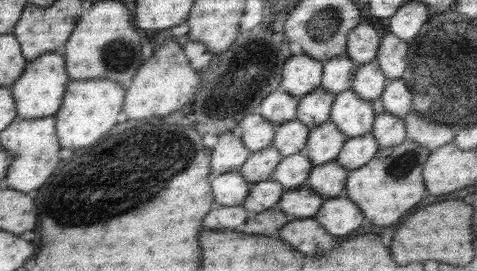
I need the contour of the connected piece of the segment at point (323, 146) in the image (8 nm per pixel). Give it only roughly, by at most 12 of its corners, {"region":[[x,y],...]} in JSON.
{"region":[[328,120],[301,153],[314,167],[336,160],[348,136]]}

